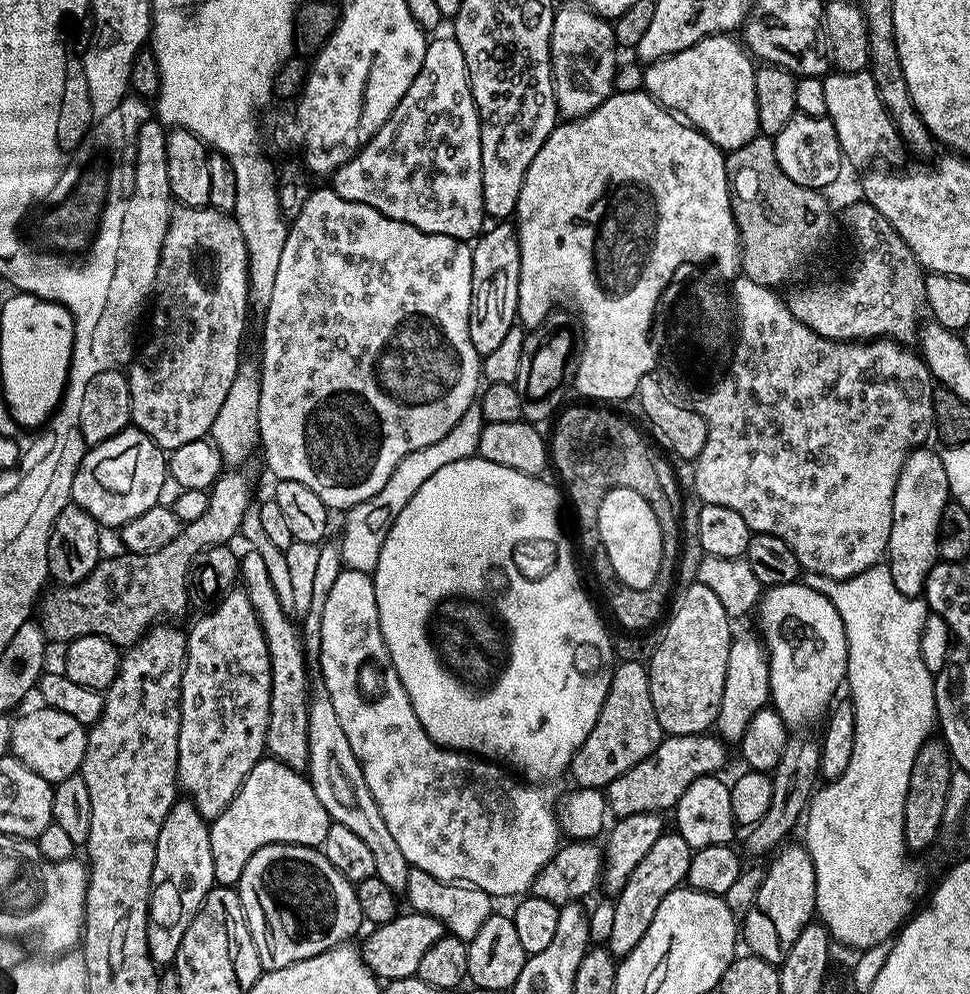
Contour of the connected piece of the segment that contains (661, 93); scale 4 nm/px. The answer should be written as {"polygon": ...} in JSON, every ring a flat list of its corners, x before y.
{"polygon":[[728,34,708,36,678,54,651,61,644,68,643,91,660,107,679,114,722,150,746,146,760,132,754,98,757,65,743,43,732,39,736,38]]}

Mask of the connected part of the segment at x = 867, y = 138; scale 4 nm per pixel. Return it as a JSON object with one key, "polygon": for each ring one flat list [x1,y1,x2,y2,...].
{"polygon":[[871,71,838,72,823,77,826,86,827,117,833,123,834,131,841,143,843,159,850,165,868,164,879,156,888,156,895,148,901,147,900,136,896,133,894,122,882,106,878,86]]}

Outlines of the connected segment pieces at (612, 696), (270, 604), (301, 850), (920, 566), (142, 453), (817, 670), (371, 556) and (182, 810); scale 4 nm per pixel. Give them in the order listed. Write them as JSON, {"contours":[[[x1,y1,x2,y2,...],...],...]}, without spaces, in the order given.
{"contours":[[[620,662,613,667,612,681,598,722,594,730,586,734,586,742,574,754,570,776,577,780,580,788,607,789,618,774,626,774,630,766,638,766,660,745,665,733,660,728,658,714,654,714,654,702,650,702,650,678,645,665,638,662]],[[250,547,250,550,241,555,240,577,241,585,258,614,270,650,272,697,268,719,267,755,273,760,281,760,284,764,289,764,291,768,307,769,310,667,308,668,308,660,304,657,304,640,296,629,297,621,282,608,267,573,265,561,257,547]],[[267,844,262,846,246,862,238,885,244,921,248,923,248,933,252,936,251,947,256,948,264,972,282,970,299,960,314,958,326,950,335,948,353,939,352,935,362,925,360,907,353,881,345,878,326,858,320,848,301,844]],[[928,446,912,449,894,490,892,525,886,553,886,565,893,575,894,584,906,596,919,597,923,593,926,578,938,563,938,524,942,522,942,510,949,503,946,466,942,466,939,451,931,452]],[[129,426,85,451,71,486,71,501,92,515,101,527,121,528,161,501,167,480,165,451,145,432]],[[802,582,787,584,786,586,774,586,767,589,761,595,758,601,758,613,760,612,760,629,759,635,762,637,762,643,768,654,768,669,770,670,770,678,772,679,772,694,770,697,771,707,775,708,776,713,784,719,789,729,800,730,803,724,819,725,825,719,826,713,829,711,830,705,837,699,836,691,842,688,848,674,848,643,846,642,846,630,842,626,842,617,838,615,838,610,834,608,834,603,825,594,812,590,810,586,806,586]],[[480,407,468,408,466,414,462,414,462,418,454,422,450,434,438,438,438,442,430,442,430,446,422,446,422,450,414,450,414,454,406,454,406,458,402,458,398,466,394,466,394,474,390,474,386,486,382,486,382,490,378,490,374,498,347,509,345,516,348,517,344,520,344,533,338,537,345,569,369,574,375,572,378,556,382,554,382,544,386,542,394,518,402,514,402,506,406,506,406,502,414,498,418,486,424,485,426,478,431,478,435,472,442,470,442,466,450,466,450,462,462,462,477,455,485,423]],[[187,798,172,805,162,830,158,830,158,846,154,850,152,893,148,899,148,949,157,966,175,965,182,934,198,914,206,894,216,884,214,854,210,854,210,824,198,814]]]}

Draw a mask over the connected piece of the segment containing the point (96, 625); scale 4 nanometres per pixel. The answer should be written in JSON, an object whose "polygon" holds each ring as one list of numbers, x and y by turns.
{"polygon":[[228,470,221,474,208,492,206,514,184,524,174,542,162,546,162,550,101,559,93,572,77,584,45,591,38,604,38,621,47,639,69,642,83,635,101,635,120,650,127,650,157,622,182,615,190,608,188,575,194,558,214,544,232,542,244,524,252,500,252,484,240,472,243,471]]}

